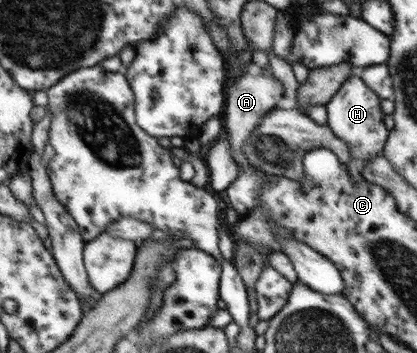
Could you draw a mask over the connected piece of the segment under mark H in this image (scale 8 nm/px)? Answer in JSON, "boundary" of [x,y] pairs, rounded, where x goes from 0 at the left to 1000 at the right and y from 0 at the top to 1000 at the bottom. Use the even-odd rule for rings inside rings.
{"boundary":[[[851,201],[779,295],[779,303],[784,354],[791,368],[835,411],[839,428],[839,453],[832,459],[835,490],[839,507],[859,518],[873,504],[868,482],[880,467],[880,453],[914,436],[933,388],[933,368],[921,354],[914,278],[878,244],[859,204]]]}

